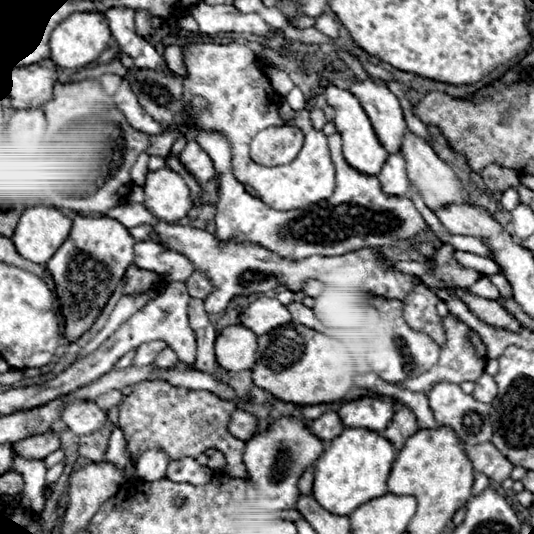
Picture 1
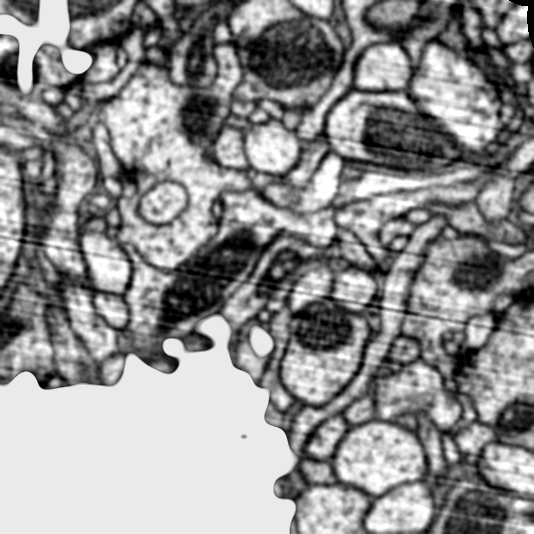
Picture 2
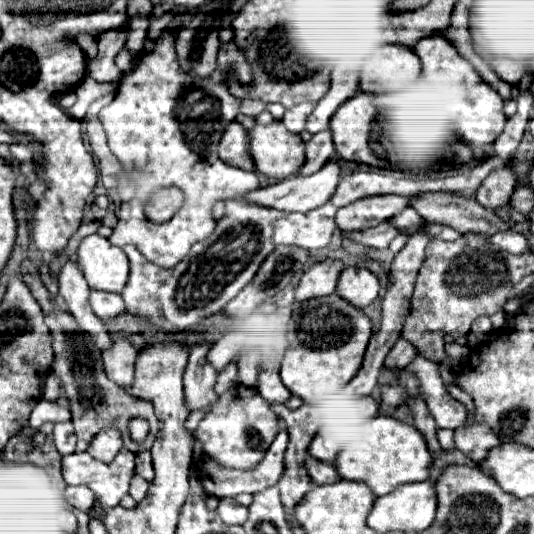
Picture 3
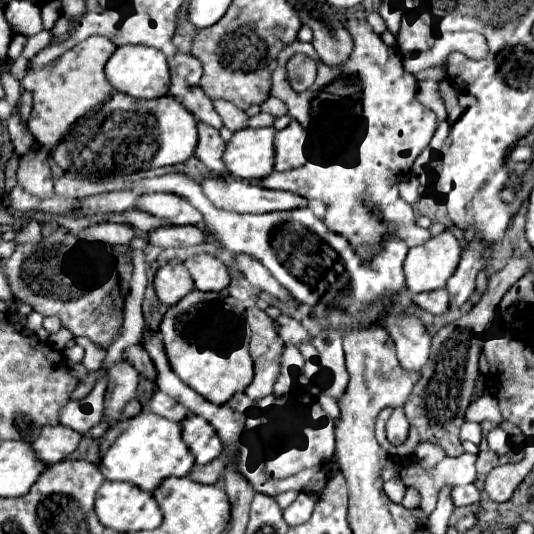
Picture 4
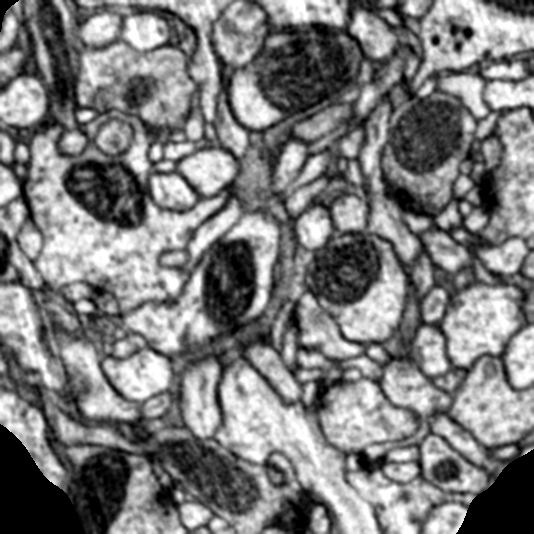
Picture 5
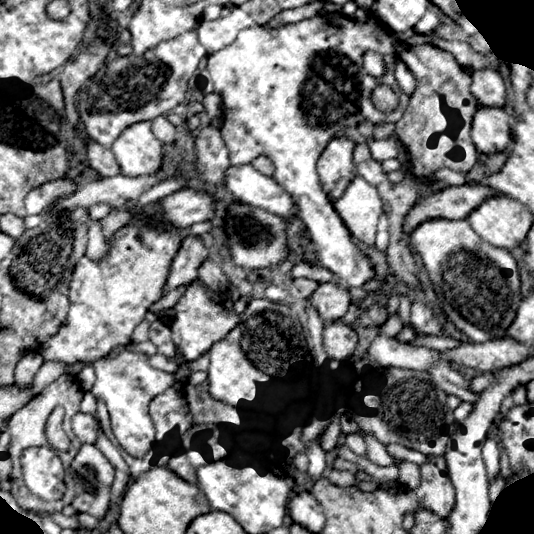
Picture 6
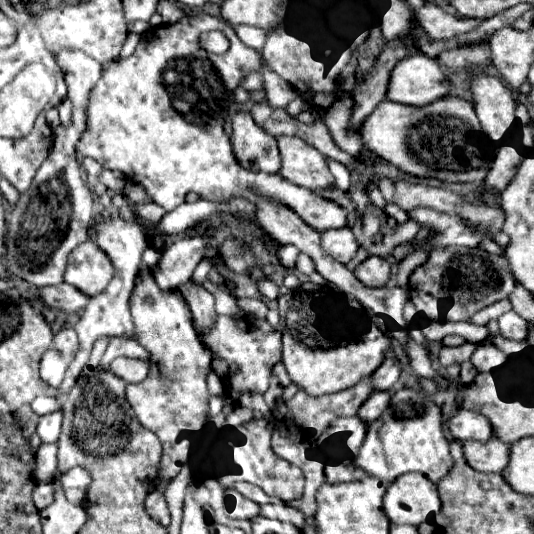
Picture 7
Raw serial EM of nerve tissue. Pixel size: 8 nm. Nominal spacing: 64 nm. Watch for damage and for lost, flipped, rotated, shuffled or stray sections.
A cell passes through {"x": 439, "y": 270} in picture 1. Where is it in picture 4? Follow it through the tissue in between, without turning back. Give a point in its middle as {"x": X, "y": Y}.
{"x": 435, "y": 411}

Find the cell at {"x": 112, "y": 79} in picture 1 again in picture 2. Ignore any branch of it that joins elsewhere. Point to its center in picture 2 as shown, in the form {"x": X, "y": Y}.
{"x": 222, "y": 34}

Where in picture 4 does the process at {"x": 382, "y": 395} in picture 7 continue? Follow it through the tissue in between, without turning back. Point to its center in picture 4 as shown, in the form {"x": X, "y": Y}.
{"x": 165, "y": 406}

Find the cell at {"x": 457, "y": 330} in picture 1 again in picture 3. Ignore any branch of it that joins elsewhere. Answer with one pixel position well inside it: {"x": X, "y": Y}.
{"x": 223, "y": 482}

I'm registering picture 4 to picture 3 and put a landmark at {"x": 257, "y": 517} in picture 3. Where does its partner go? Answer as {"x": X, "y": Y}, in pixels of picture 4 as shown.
{"x": 276, "y": 517}

